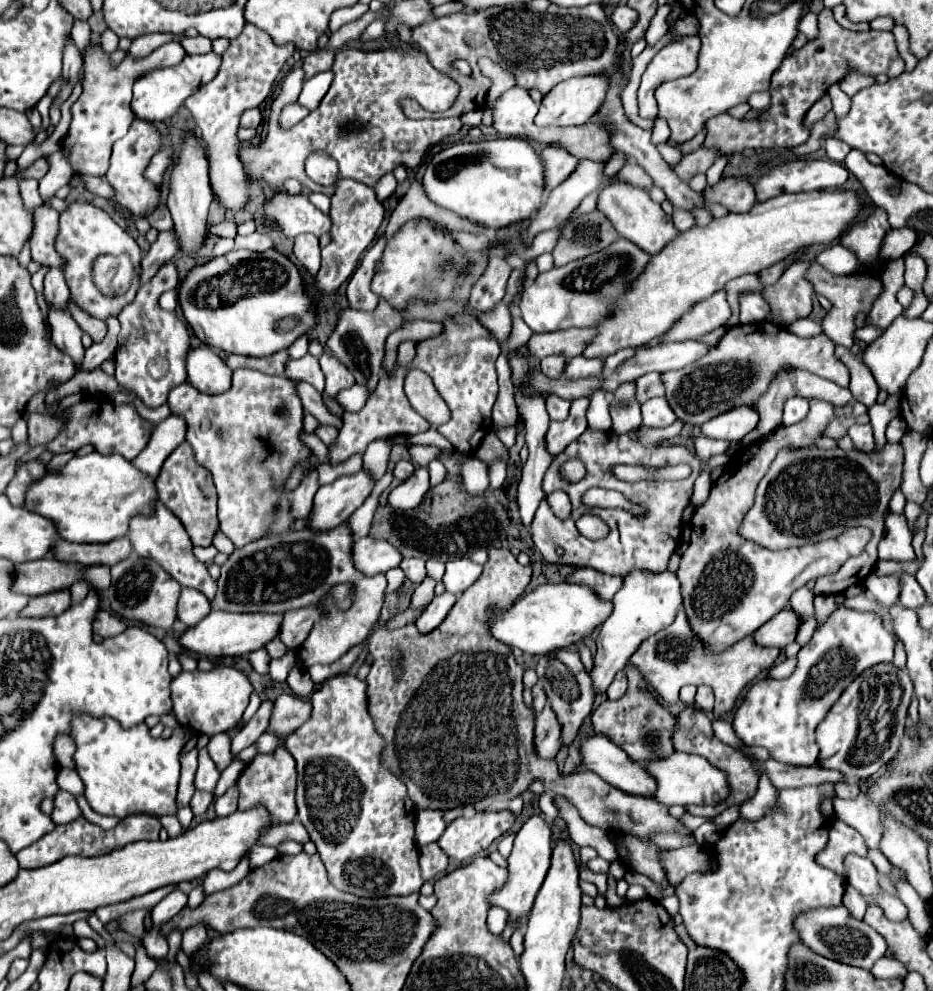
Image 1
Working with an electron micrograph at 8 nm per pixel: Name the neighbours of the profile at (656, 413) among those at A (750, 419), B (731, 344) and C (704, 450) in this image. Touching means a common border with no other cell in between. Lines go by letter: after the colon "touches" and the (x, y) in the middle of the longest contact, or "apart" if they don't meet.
A: apart
B: touches (670, 407)
C: apart

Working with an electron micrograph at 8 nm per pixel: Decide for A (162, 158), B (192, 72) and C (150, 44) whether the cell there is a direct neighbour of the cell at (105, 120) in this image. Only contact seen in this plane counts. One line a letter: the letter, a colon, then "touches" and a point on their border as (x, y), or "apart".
A: apart
B: touches (147, 73)
C: touches (153, 49)

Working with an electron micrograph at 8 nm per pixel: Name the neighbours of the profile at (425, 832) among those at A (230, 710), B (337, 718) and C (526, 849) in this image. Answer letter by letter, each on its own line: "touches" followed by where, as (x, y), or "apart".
A: apart
B: touches (414, 830)
C: apart

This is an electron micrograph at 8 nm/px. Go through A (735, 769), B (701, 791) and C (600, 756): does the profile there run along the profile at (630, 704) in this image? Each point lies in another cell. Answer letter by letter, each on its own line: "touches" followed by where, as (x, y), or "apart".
A: touches (673, 734)
B: touches (661, 758)
C: touches (619, 747)

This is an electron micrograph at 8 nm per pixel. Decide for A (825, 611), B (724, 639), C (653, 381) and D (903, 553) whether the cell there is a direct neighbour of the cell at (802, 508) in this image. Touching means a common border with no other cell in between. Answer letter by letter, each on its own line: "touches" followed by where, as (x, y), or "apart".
A: touches (824, 594)
B: touches (822, 540)
C: apart
D: touches (882, 536)

